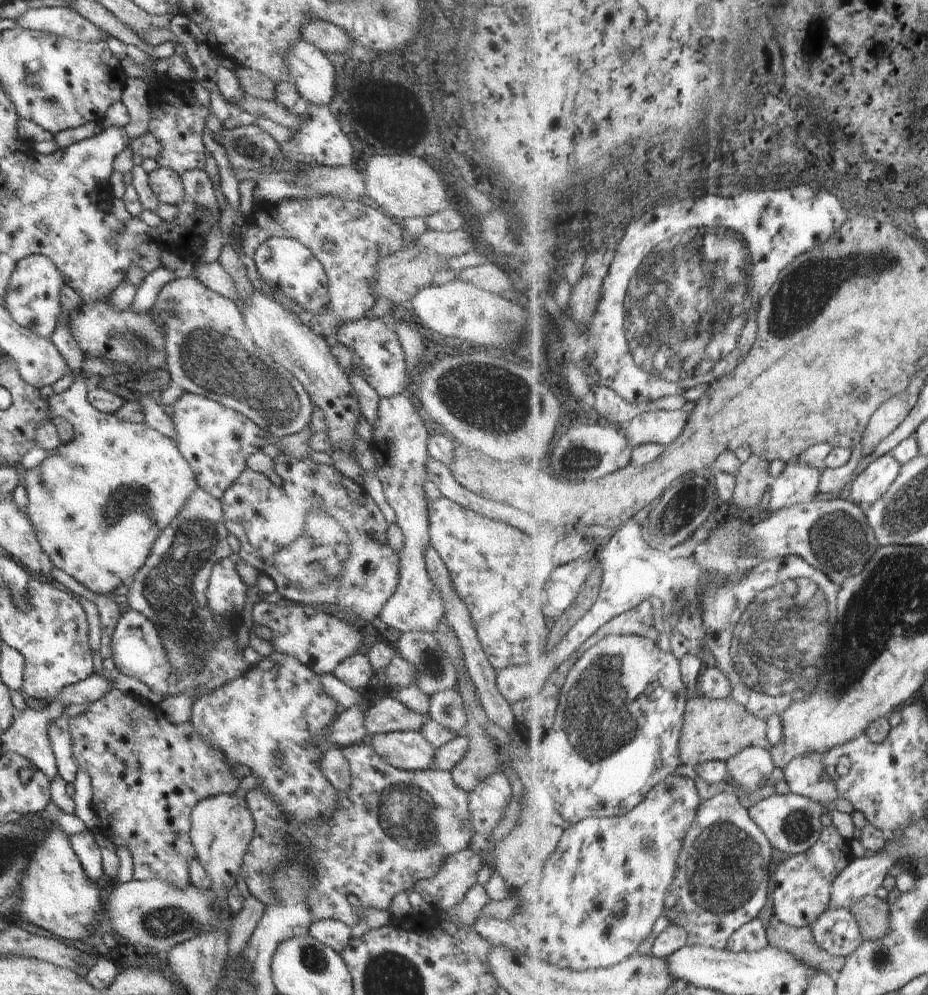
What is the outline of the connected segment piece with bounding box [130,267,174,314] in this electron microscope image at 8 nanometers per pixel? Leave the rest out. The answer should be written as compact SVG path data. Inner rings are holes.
M167 267L156 268L154 272L148 273L138 288L138 293L135 295L130 310L138 312L138 314L150 312L154 302L156 302L156 296L167 283L174 280L173 277L174 274Z

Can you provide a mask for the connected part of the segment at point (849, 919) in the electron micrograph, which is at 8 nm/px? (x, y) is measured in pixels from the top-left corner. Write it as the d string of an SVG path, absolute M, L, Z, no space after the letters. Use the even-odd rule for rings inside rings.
M830 906L813 926L813 933L818 944L837 957L849 957L865 941L859 920L842 907Z

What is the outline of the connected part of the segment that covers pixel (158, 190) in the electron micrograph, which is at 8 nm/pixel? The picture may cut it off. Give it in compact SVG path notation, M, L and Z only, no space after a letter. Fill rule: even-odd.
M160 167L148 174L148 184L160 203L177 206L186 200L181 176L174 170Z

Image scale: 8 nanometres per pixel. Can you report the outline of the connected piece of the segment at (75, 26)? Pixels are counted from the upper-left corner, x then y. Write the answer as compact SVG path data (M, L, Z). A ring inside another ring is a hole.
M40 7L29 9L16 19L18 27L50 33L83 43L108 40L109 34L86 20L70 7Z

